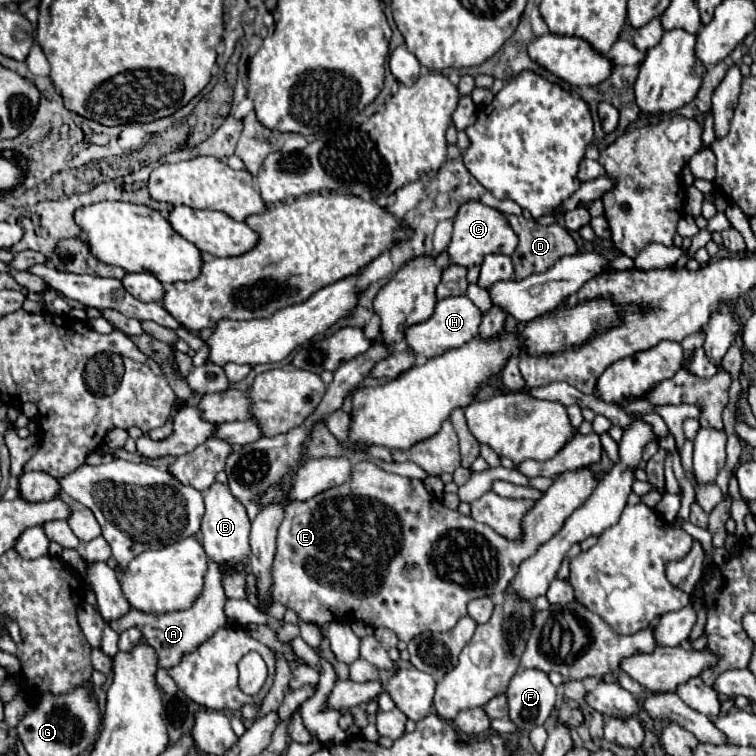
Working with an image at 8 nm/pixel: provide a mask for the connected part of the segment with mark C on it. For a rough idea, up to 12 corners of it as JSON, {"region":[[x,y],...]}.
{"region":[[479,200],[455,216],[451,264],[479,266],[507,254],[517,236],[499,210]]}

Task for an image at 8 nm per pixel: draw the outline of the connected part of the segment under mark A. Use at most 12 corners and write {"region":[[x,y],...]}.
{"region":[[209,562],[193,608],[147,614],[107,622],[139,628],[173,668],[227,624],[219,564]]}

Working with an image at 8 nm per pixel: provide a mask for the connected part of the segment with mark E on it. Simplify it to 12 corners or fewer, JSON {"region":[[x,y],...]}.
{"region":[[353,462],[289,502],[273,602],[411,642],[447,632],[591,496],[561,474],[521,538]]}

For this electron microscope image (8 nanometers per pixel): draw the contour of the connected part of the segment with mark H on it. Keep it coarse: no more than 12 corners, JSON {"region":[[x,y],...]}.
{"region":[[467,296],[437,300],[429,320],[407,328],[417,356],[441,356],[479,334]]}

